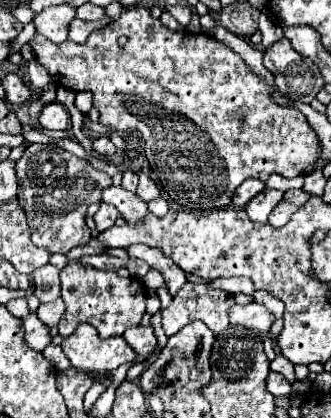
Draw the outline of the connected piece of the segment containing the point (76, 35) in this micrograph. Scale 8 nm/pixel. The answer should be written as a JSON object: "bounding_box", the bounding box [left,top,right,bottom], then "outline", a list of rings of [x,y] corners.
{"bounding_box":[68,16,113,43],"outline":[[[108,16],[93,22],[85,22],[76,17],[69,26],[68,39],[77,43],[84,43],[92,31],[104,28],[112,21],[113,19]]]}

